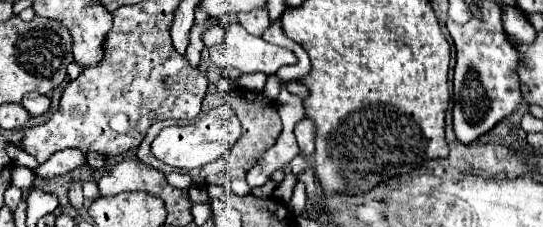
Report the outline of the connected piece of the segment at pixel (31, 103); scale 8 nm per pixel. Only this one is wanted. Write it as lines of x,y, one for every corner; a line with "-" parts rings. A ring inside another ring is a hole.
29,93
29,95
25,95
25,99
21,101
21,105
23,105
33,117
41,117
41,115
49,113
49,109
51,109
51,99
49,99
47,95

